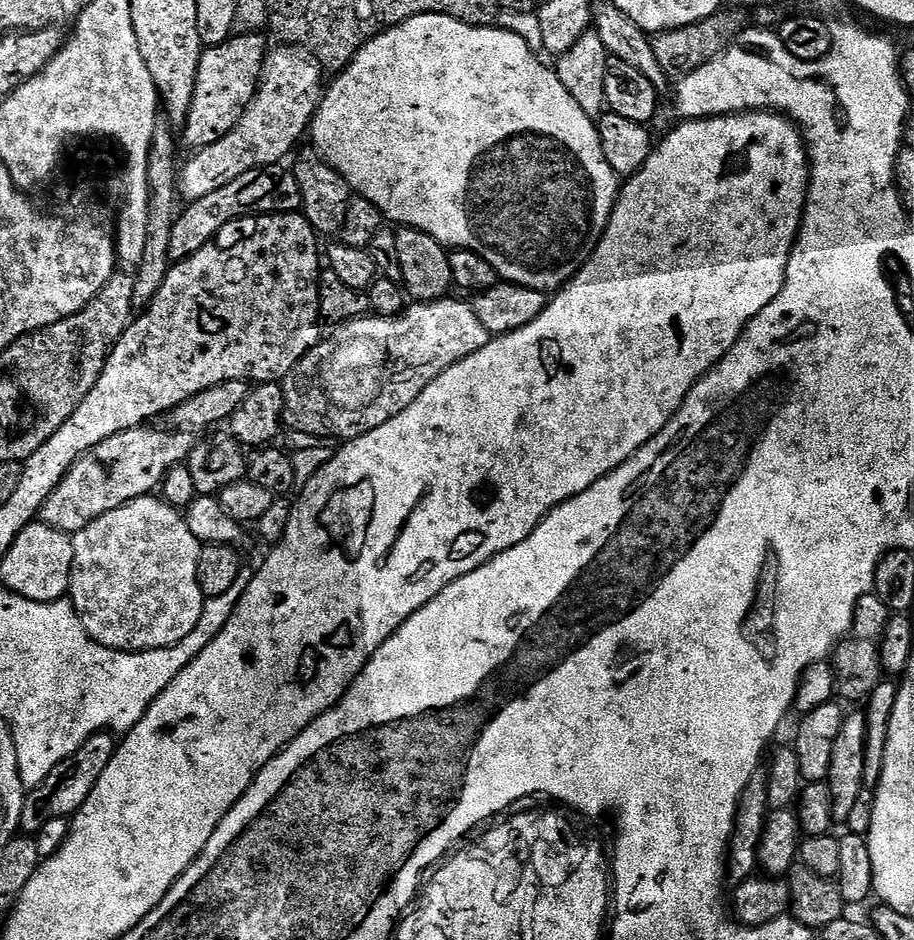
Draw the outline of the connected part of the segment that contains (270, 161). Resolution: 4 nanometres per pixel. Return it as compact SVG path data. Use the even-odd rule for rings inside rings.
M280 46L280 49L269 51L268 55L264 59L264 72L260 76L260 87L256 90L256 96L252 99L250 106L242 114L242 118L234 126L234 130L230 130L230 134L226 134L226 138L218 138L218 142L214 142L210 146L199 149L188 160L188 165L181 167L178 172L178 192L181 197L185 196L185 201L191 202L198 198L206 198L206 194L214 194L214 190L222 190L222 186L230 186L230 182L234 182L234 178L242 178L242 174L250 174L250 170L255 168L270 168L279 165L284 162L284 159L292 152L292 147L299 142L300 139L305 139L306 133L312 127L312 120L316 117L316 111L320 108L320 101L324 98L326 91L326 79L325 73L322 71L319 64L312 59L311 56L305 54L303 51L297 50L292 46Z

